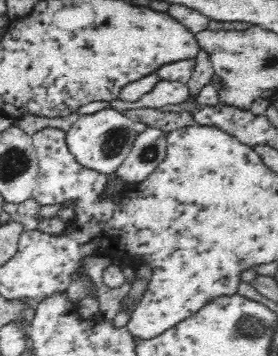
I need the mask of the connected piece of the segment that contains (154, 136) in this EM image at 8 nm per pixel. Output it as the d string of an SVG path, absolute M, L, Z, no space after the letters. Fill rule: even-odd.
M148 127L136 136L126 161L117 174L120 179L135 183L148 177L168 153L168 136L160 127Z

